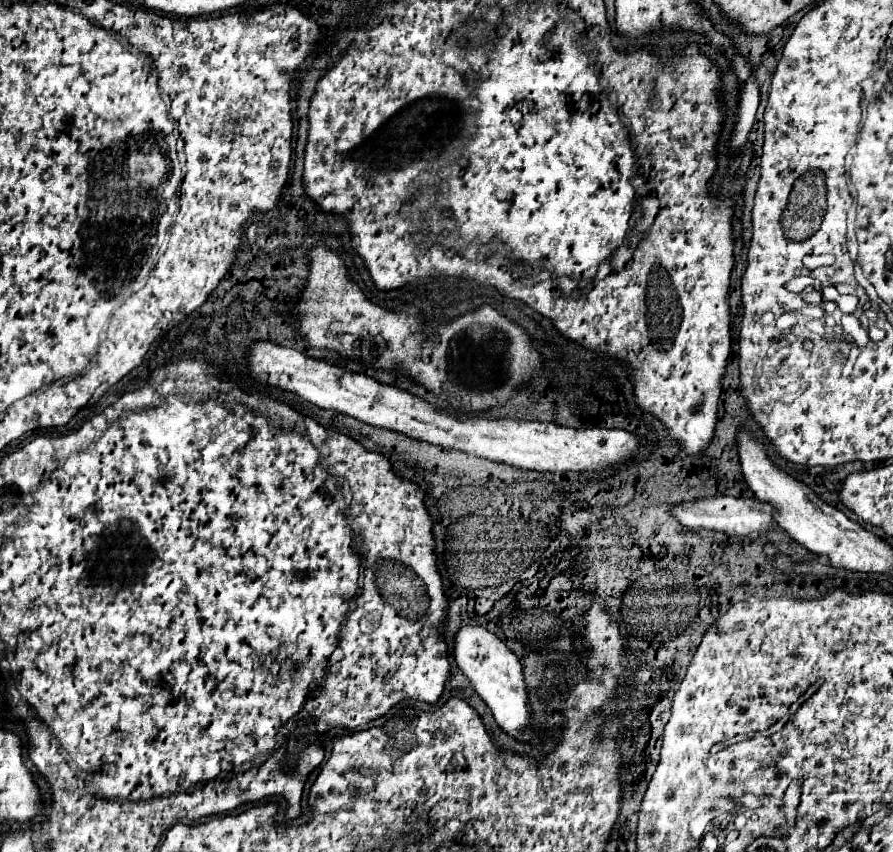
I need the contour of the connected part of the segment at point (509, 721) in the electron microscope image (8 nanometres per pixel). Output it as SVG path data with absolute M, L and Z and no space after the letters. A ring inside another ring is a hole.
M465 625L455 633L455 647L453 657L457 667L463 671L463 675L471 681L477 695L489 705L493 711L493 717L497 725L507 731L509 735L517 737L519 741L531 741L537 743L537 737L531 733L531 721L529 721L529 701L527 701L527 687L523 681L523 669L519 659L513 651L507 649L507 645L487 631L481 625Z

